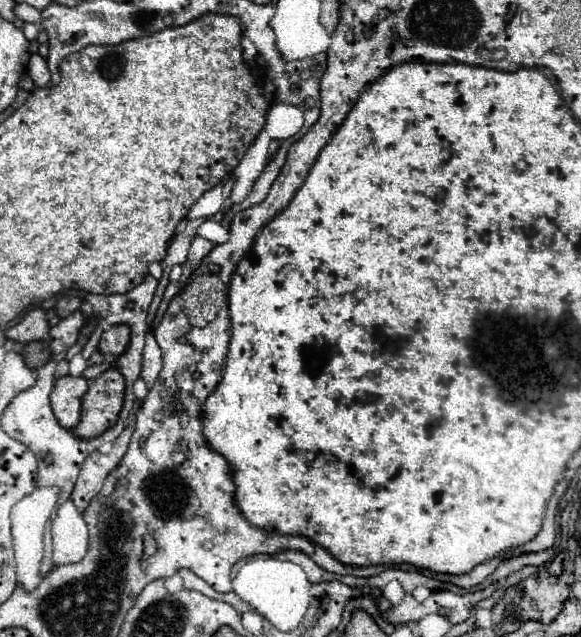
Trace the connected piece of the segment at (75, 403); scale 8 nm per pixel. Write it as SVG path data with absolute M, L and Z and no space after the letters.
M62 376L54 384L52 390L52 410L58 418L58 422L64 428L74 428L80 422L80 408L82 398L88 390L88 382L84 376Z

